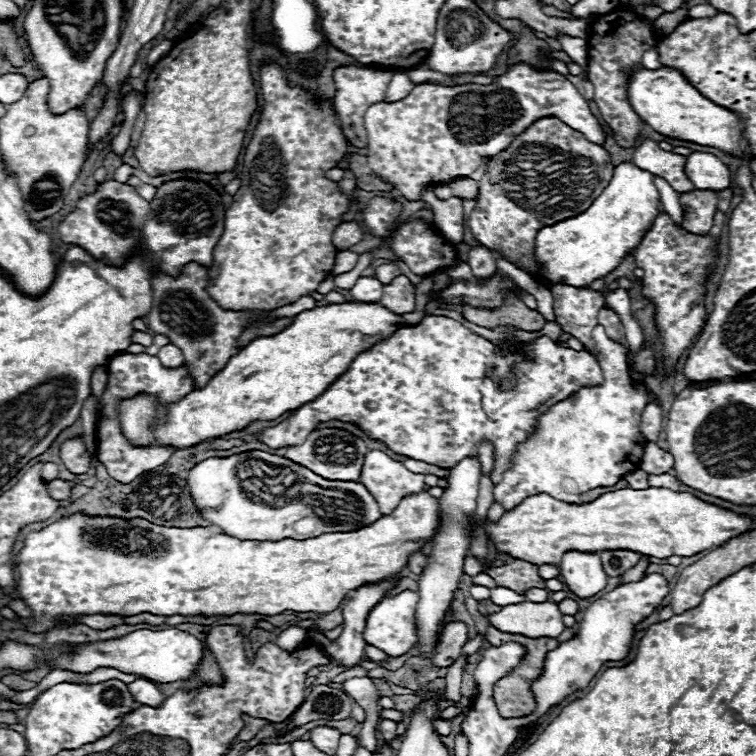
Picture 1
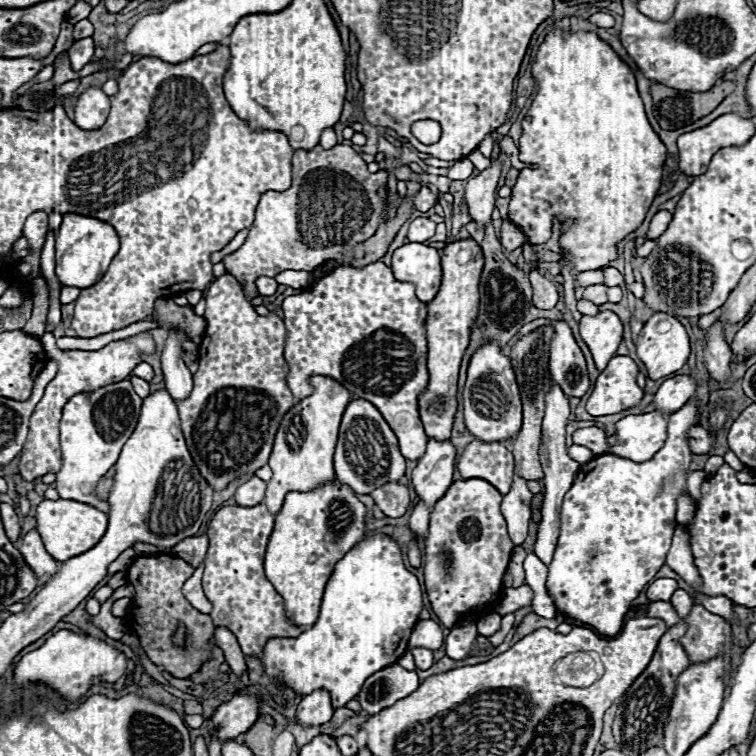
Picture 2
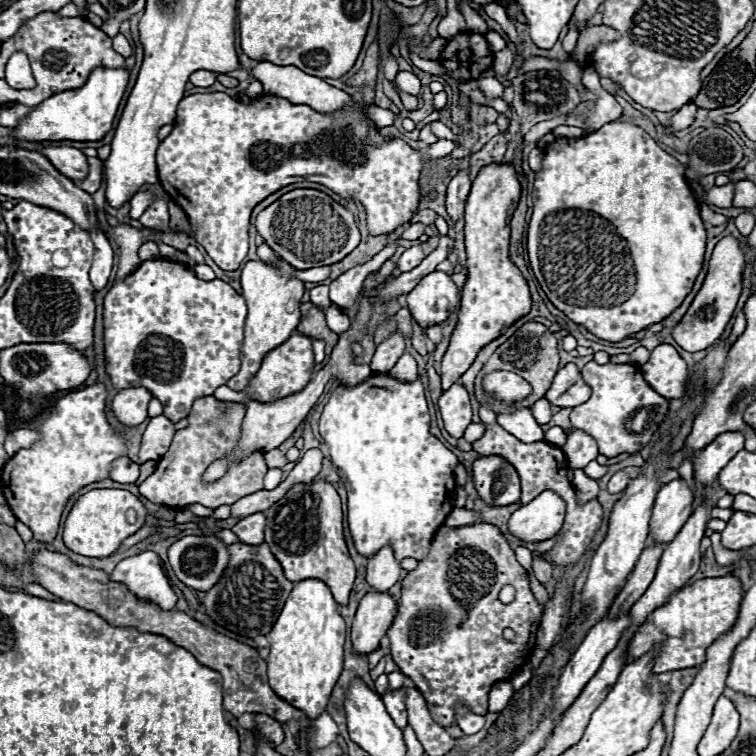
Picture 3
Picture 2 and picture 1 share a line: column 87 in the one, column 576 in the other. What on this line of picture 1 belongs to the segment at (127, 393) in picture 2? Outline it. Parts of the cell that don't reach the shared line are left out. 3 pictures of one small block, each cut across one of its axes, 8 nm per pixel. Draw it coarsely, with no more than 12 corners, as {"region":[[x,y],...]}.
{"region":[[600,324],[604,384],[540,416],[494,486],[506,510],[540,492],[580,504],[640,464],[640,414]]}

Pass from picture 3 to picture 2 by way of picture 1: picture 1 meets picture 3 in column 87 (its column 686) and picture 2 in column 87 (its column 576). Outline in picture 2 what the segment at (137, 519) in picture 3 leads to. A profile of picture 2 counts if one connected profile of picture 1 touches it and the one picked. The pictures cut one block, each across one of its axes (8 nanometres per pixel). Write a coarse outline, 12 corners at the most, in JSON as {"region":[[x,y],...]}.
{"region":[[60,498],[36,508],[48,554],[66,562],[98,544],[108,514]]}

